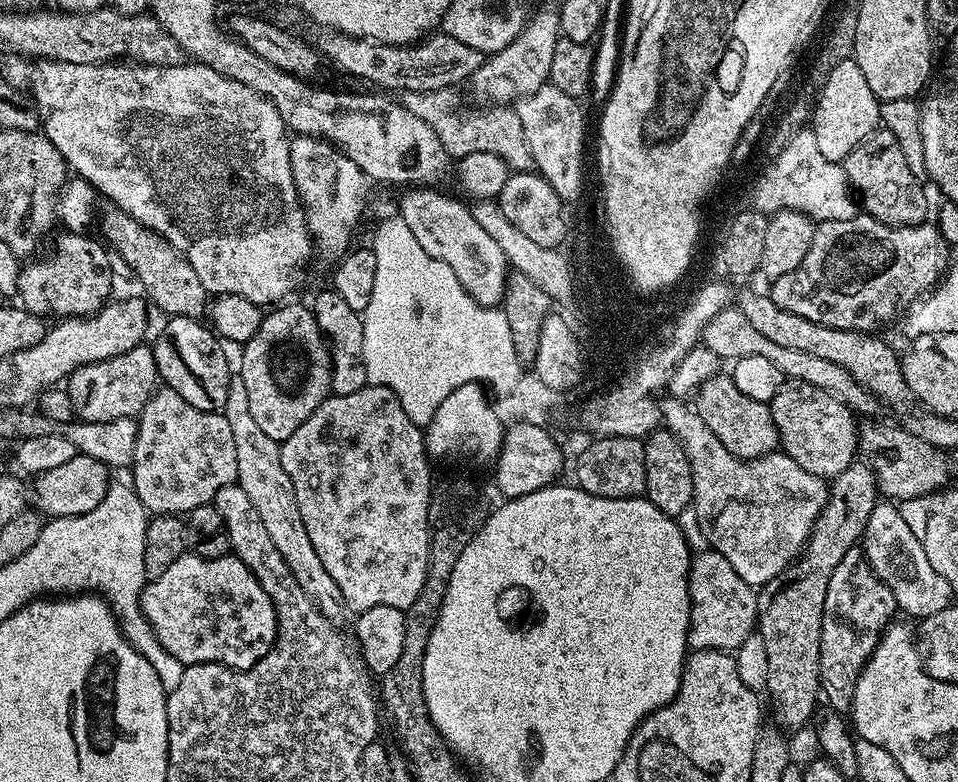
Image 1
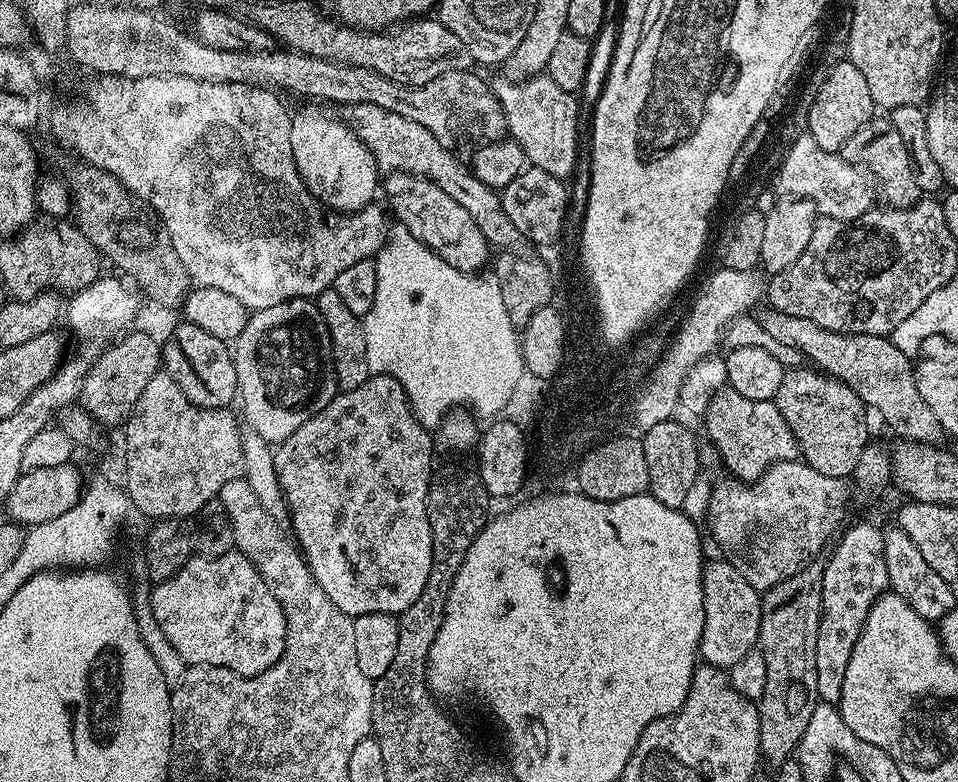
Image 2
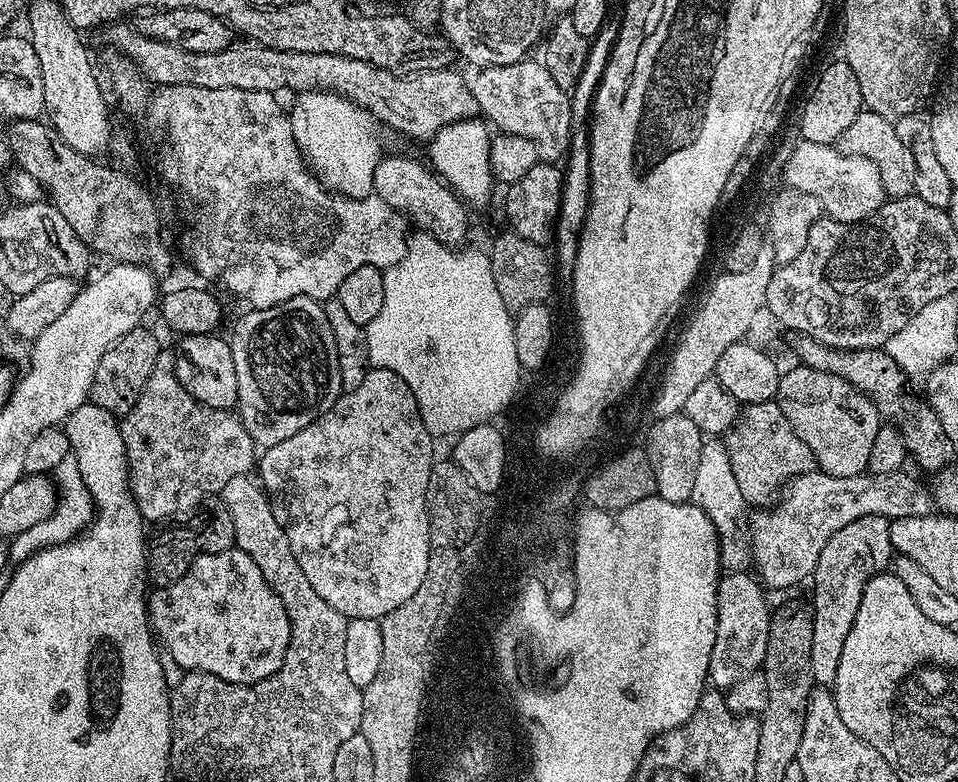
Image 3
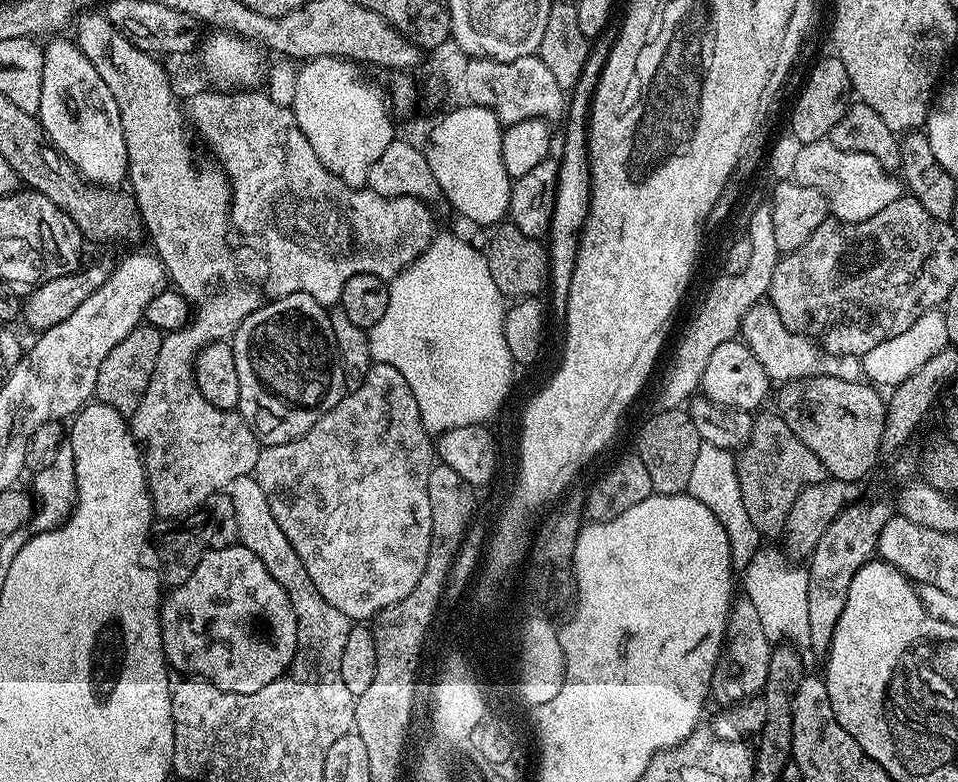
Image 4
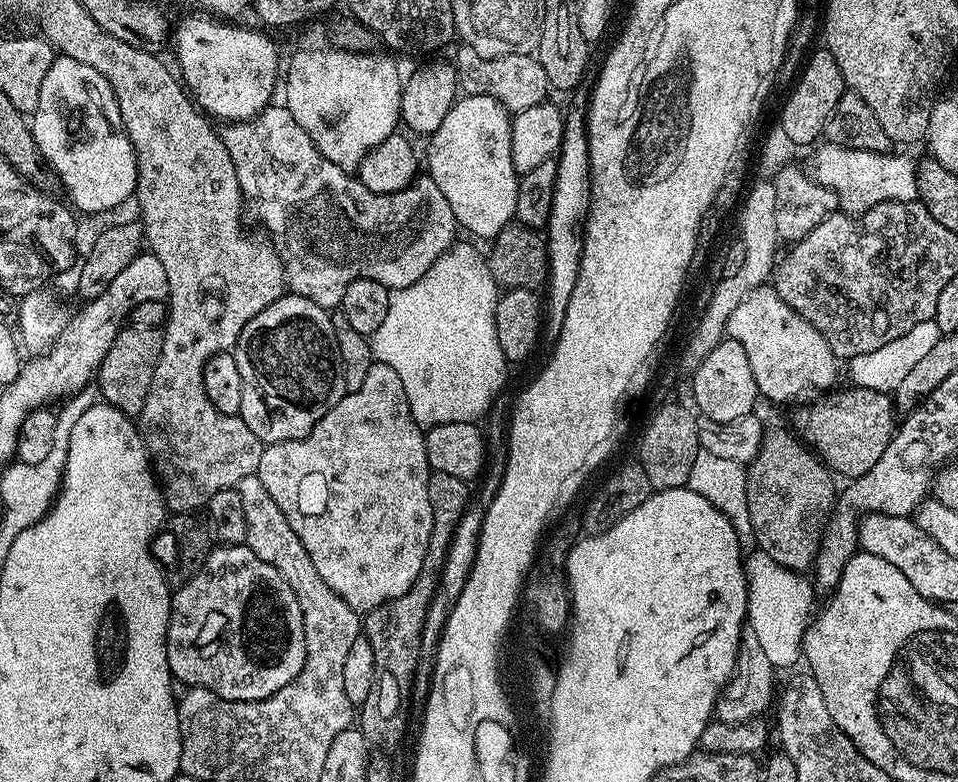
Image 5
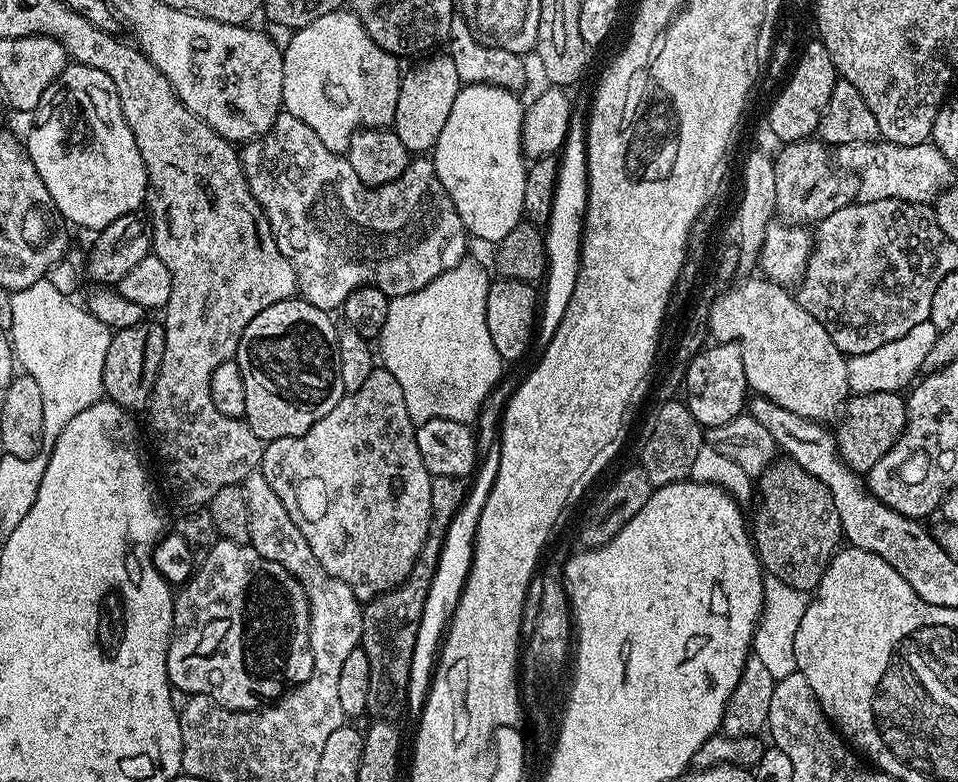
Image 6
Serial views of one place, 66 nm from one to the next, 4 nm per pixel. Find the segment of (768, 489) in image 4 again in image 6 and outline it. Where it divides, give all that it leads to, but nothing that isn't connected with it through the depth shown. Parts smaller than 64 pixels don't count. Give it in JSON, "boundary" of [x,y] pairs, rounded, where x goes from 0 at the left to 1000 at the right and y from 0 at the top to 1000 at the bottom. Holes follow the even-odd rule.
{"boundary":[[[811,586],[806,590],[791,614],[791,642],[789,661],[784,661],[783,679],[785,694],[789,697],[789,708],[793,712],[793,725],[801,735],[816,739],[820,749],[829,749],[829,754],[840,760],[851,758],[856,748],[858,734],[862,734],[864,721],[873,710],[879,696],[877,664],[871,647],[871,637],[862,621],[850,606],[843,606],[833,596],[833,591],[822,586]]]}

